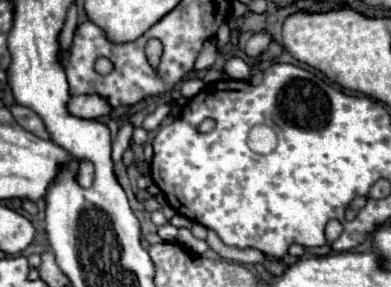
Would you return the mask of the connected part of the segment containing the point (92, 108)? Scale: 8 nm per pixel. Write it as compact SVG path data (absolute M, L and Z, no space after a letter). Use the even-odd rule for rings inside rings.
M76 95L70 99L68 109L72 115L84 119L98 119L102 115L112 113L112 105L106 101L106 97L98 97L98 95Z

